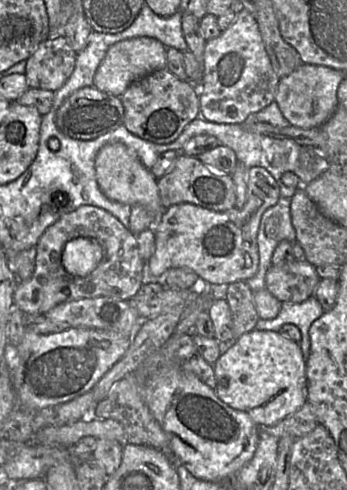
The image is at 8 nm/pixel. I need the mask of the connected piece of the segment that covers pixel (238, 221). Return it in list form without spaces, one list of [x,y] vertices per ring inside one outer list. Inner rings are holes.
[[[250,167],[247,171],[247,196],[244,206],[217,212],[190,203],[175,204],[166,208],[153,226],[155,235],[155,250],[148,260],[150,277],[160,278],[171,268],[185,268],[195,272],[200,282],[211,287],[225,287],[236,281],[245,281],[252,278],[258,270],[259,251],[257,235],[260,221],[264,212],[277,204],[280,188],[274,177],[263,167]]]

